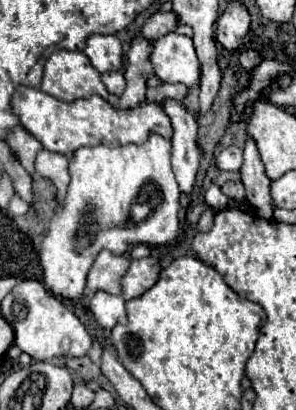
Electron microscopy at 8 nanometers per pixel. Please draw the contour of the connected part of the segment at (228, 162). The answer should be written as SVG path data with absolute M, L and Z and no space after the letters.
M228 146L224 148L218 158L216 164L220 170L228 170L228 172L238 172L242 166L242 148L238 146Z

